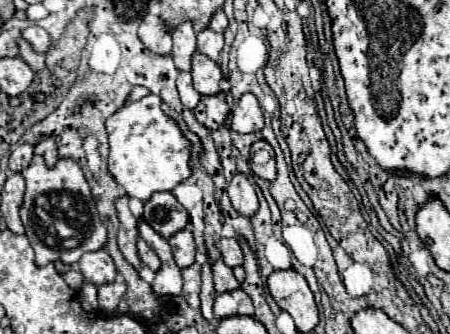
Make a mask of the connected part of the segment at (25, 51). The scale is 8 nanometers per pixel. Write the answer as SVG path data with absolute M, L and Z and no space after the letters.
M18 40L18 46L20 46L20 56L22 60L34 70L34 72L40 72L46 68L46 62L44 62L44 56L42 54L36 54L30 44L26 44L26 40Z

